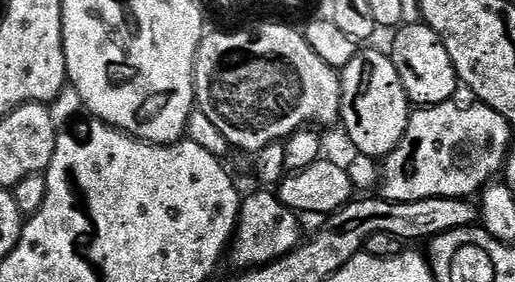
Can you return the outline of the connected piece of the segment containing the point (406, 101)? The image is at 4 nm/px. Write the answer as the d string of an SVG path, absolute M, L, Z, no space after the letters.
M385 50L355 54L348 66L341 68L342 113L340 127L346 130L357 154L370 155L375 161L390 155L400 145L412 114L410 98L400 85L400 73Z

